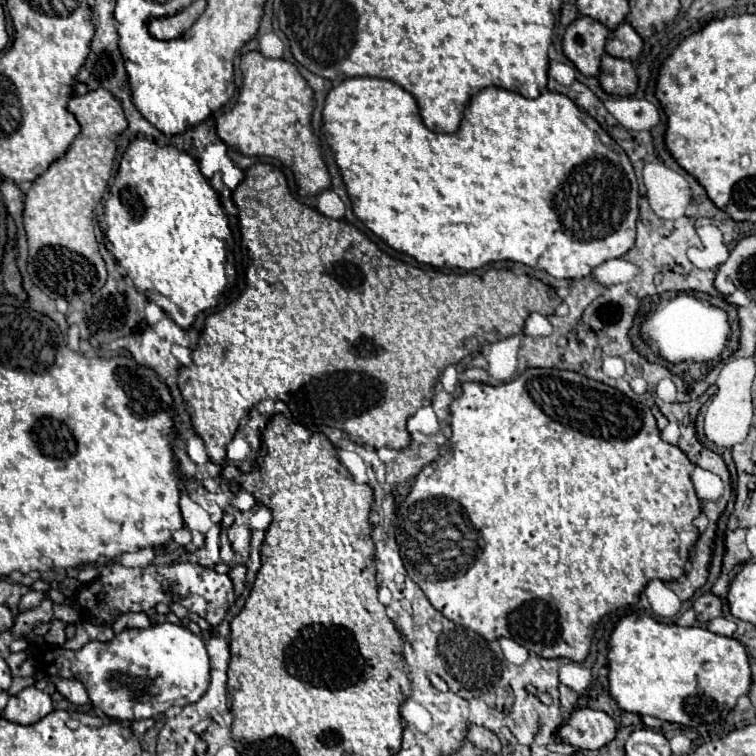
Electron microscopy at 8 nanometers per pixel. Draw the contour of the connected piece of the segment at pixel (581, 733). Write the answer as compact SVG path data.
M580 708L572 712L570 720L558 730L558 736L584 750L602 748L614 740L616 722L606 712Z

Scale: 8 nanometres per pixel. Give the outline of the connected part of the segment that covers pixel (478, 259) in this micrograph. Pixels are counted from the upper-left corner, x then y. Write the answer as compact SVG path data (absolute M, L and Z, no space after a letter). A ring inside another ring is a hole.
M348 78L330 90L326 106L324 106L324 128L322 128L328 146L334 152L336 164L340 166L344 184L348 188L348 196L352 200L354 214L388 246L394 250L406 252L418 262L436 266L436 268L462 268L476 270L490 262L512 260L526 264L530 268L546 270L554 278L588 278L596 266L610 258L624 256L636 238L636 218L638 218L638 182L634 176L634 168L626 156L626 152L612 142L610 134L590 114L580 110L568 96L558 92L542 92L536 100L524 98L516 92L504 88L484 88L478 92L462 120L462 126L454 134L436 134L428 130L422 122L418 104L410 92L402 86L382 80L382 78Z

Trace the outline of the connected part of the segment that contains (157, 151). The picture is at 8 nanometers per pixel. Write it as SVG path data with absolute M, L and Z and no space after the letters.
M136 138L134 144L124 152L122 160L120 160L120 166L118 166L118 174L114 176L114 184L110 188L110 194L104 202L104 220L106 220L106 238L112 242L114 246L114 256L118 260L118 264L126 270L126 276L132 280L134 288L146 296L150 302L158 304L180 328L184 330L190 330L196 316L208 308L214 308L222 302L224 294L236 284L238 276L236 276L236 266L234 266L234 236L232 236L232 230L230 230L230 222L226 218L226 214L222 212L222 206L220 206L220 200L218 200L218 194L214 192L214 188L210 186L210 182L204 178L204 174L200 172L200 166L198 166L198 160L194 160L192 156L188 156L186 152L180 152L176 150L174 146L158 146L156 142L150 142L146 138Z

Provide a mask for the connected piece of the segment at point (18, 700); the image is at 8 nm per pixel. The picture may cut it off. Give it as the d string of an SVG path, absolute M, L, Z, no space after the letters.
M30 686L22 692L10 696L6 708L2 710L2 718L16 724L34 724L46 714L52 712L52 700L46 692Z

